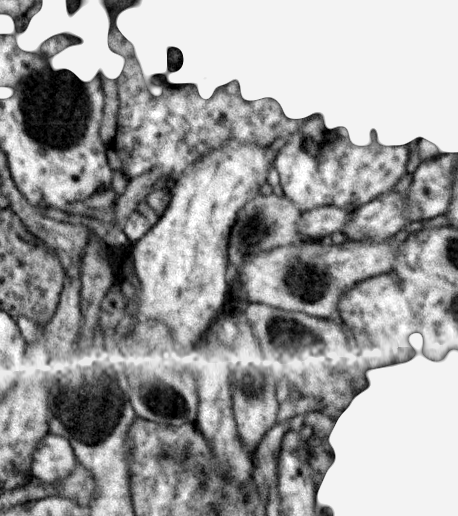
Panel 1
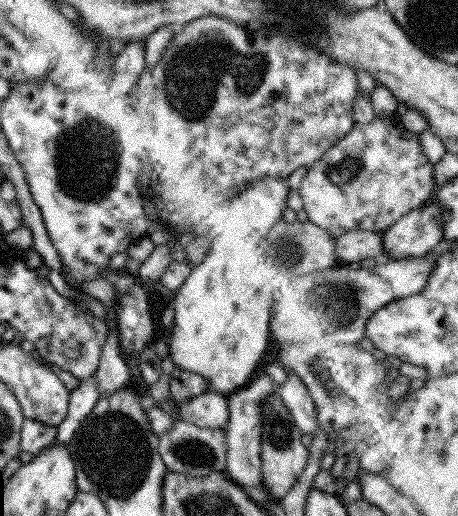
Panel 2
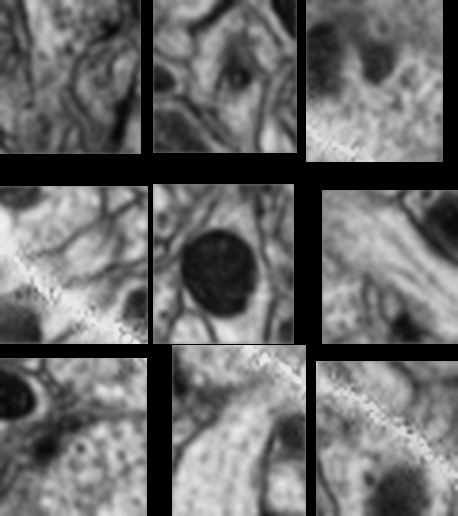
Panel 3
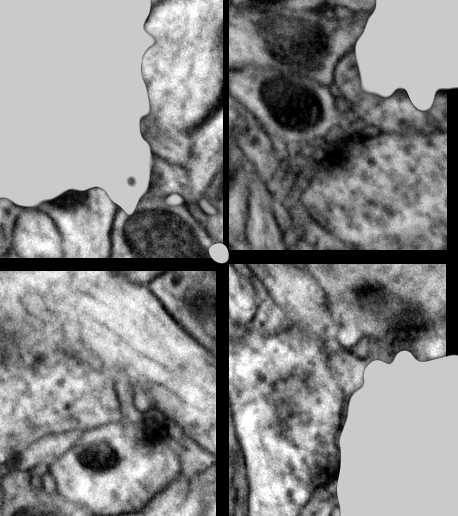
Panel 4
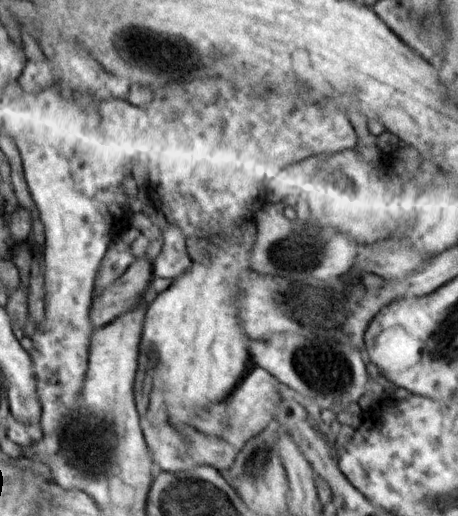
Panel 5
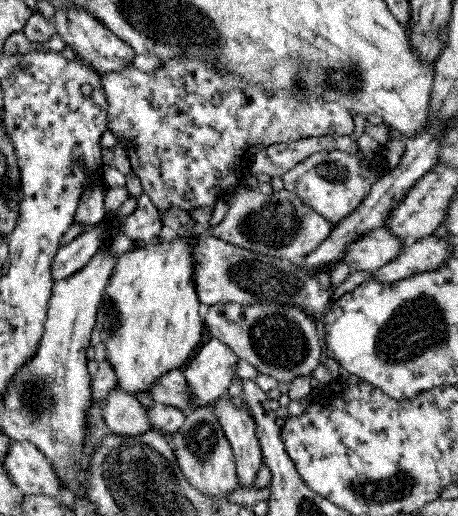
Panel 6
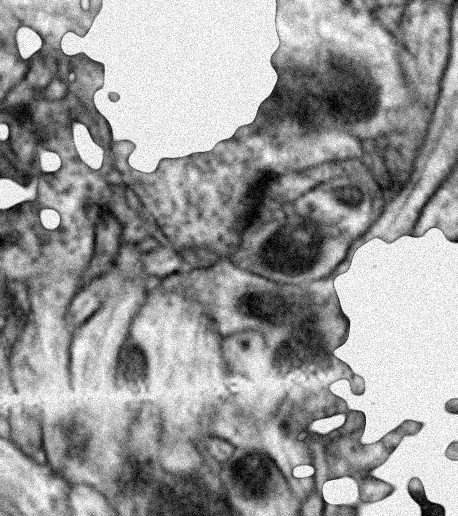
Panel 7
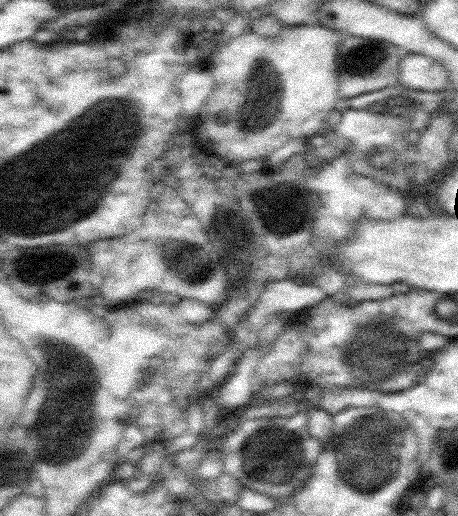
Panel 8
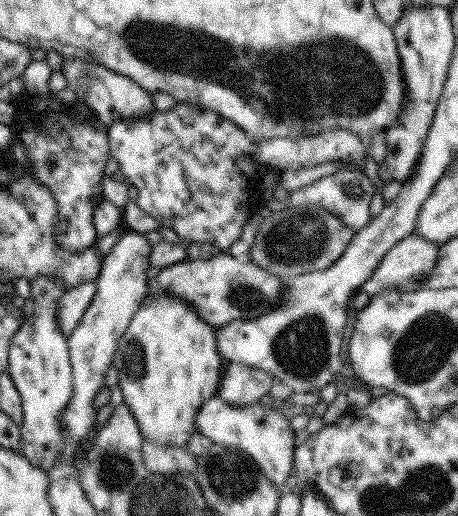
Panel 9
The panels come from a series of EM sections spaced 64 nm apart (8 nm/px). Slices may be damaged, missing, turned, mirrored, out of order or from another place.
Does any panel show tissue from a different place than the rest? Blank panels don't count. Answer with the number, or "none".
8

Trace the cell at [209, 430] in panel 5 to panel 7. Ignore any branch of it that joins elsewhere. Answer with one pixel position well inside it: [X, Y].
[282, 440]

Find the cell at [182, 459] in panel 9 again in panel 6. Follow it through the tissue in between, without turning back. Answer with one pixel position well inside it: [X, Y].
[123, 416]

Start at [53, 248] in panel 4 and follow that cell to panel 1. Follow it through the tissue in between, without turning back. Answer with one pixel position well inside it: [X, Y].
[51, 461]

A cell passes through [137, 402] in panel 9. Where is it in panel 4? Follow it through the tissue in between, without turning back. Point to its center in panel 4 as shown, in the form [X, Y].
[169, 70]

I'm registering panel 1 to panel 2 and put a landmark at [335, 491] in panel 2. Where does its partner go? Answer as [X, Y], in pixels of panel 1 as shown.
[305, 450]

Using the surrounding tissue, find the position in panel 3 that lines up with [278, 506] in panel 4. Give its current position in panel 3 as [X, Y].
[58, 58]

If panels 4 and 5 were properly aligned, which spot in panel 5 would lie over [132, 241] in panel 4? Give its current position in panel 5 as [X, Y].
[168, 512]

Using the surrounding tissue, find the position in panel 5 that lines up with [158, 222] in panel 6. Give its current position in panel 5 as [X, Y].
[189, 259]

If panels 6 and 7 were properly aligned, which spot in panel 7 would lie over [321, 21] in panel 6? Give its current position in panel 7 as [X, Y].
[323, 45]

